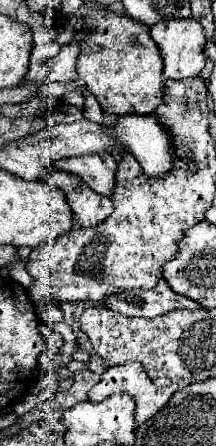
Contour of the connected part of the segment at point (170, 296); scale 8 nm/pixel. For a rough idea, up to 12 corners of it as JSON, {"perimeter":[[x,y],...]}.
{"perimeter":[[165,279],[151,291],[111,295],[105,305],[127,317],[197,309]]}

